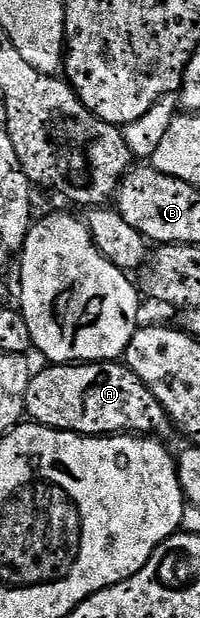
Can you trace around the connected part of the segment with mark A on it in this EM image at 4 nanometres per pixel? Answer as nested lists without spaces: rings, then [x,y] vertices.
[[[121,361],[50,364],[31,377],[26,414],[54,430],[84,435],[163,436],[172,430],[170,416],[129,366]]]

